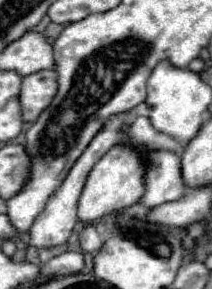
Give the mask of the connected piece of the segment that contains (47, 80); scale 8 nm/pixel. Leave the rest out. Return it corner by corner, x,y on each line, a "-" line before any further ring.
40,70
26,76
20,92
24,120
34,122
38,114
50,106
52,98
56,96
56,90
58,90
58,80
54,70

